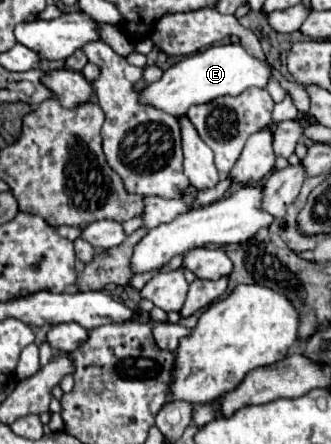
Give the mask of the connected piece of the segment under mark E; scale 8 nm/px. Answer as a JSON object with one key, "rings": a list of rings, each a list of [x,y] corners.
{"rings":[[[240,43],[208,47],[202,53],[194,53],[162,73],[158,81],[142,91],[142,105],[154,105],[164,113],[184,117],[192,105],[210,103],[222,95],[240,95],[248,87],[266,87],[270,81],[270,65],[254,59]]]}

